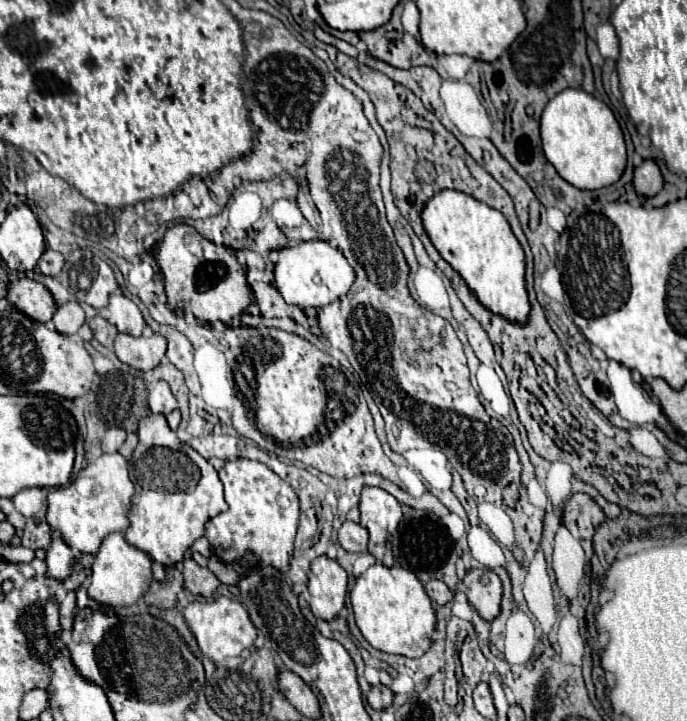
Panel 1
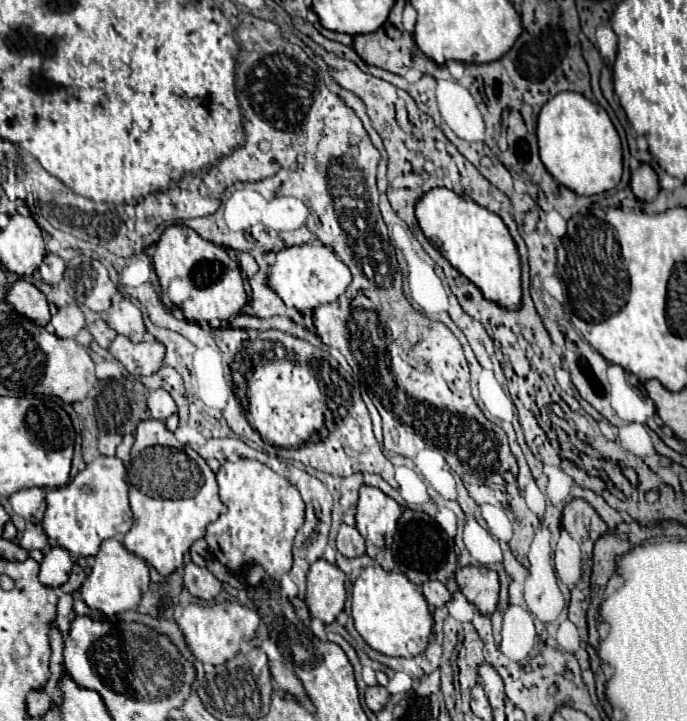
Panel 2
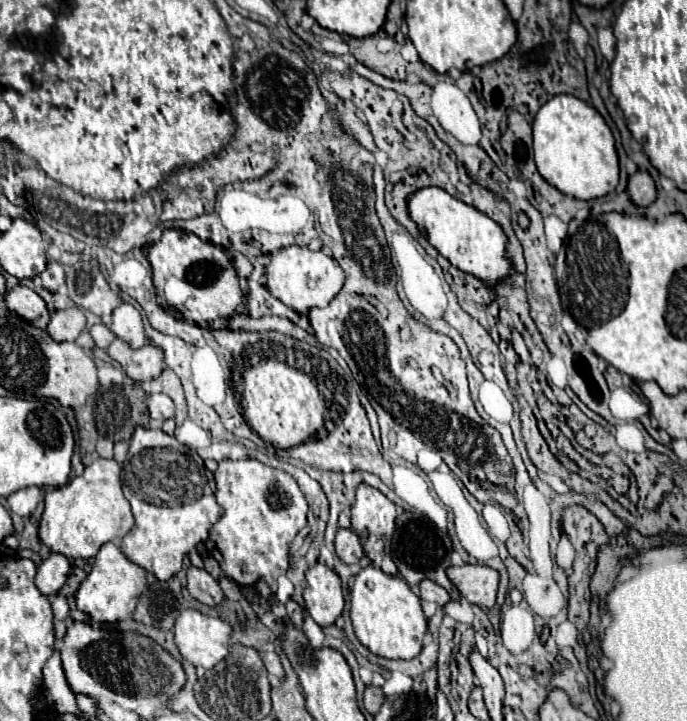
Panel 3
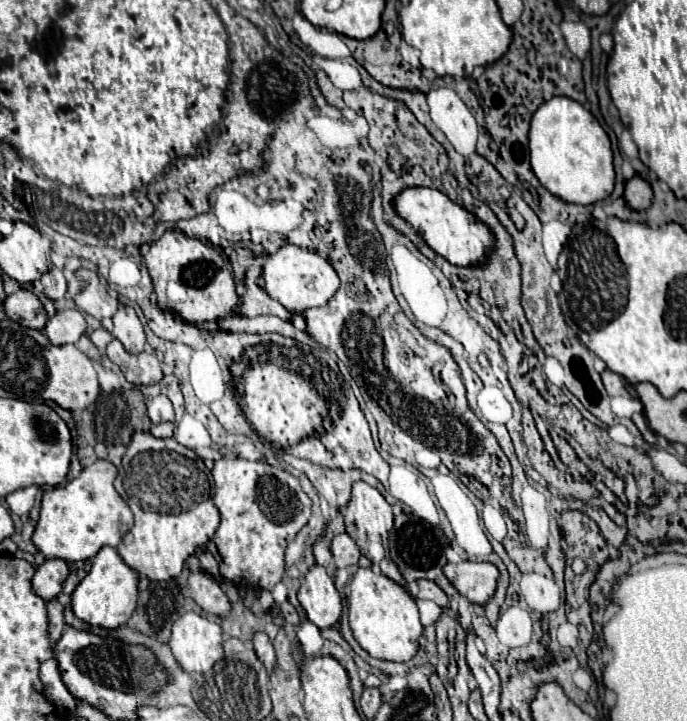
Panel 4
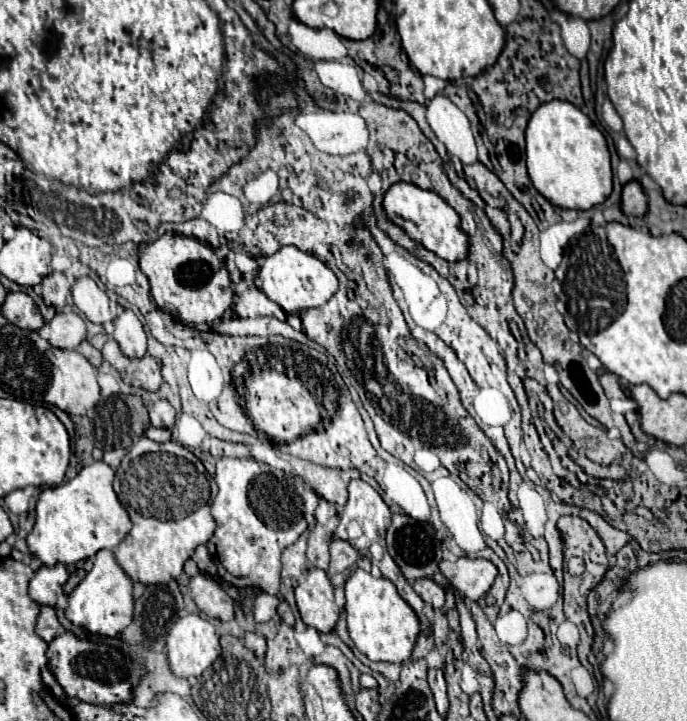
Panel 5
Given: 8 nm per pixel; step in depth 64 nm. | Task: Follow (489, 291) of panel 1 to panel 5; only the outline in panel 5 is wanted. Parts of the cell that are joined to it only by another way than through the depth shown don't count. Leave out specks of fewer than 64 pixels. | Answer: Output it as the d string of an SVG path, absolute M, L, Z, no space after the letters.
M398 182L394 184L386 196L384 196L384 208L388 218L398 224L400 228L404 228L408 232L408 236L416 242L420 242L422 246L426 246L428 250L432 250L436 256L448 260L448 262L458 262L464 260L468 256L470 250L470 238L468 234L462 230L462 222L458 212L446 202L442 200L436 192L430 190L422 190L414 184L406 184L406 182Z

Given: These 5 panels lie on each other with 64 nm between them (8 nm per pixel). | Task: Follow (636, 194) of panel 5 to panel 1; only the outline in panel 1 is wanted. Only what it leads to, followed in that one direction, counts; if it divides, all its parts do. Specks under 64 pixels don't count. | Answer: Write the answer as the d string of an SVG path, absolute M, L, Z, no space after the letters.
M648 158L644 160L636 170L634 170L634 188L638 194L644 196L656 196L664 186L664 178L662 172L658 168L658 164Z

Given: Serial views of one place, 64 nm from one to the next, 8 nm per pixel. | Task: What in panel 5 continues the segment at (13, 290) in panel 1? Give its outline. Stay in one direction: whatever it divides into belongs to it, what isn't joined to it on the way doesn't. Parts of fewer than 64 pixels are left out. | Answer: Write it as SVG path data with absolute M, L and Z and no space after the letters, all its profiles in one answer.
M12 292L6 296L2 306L4 318L24 330L40 330L44 326L44 318L36 306L36 302L24 292Z

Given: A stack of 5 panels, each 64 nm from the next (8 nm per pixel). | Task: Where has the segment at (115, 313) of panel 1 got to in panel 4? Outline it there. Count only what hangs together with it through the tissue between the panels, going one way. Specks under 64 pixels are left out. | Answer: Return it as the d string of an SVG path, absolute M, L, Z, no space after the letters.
M120 306L118 312L112 316L112 320L114 320L112 336L118 338L128 352L136 354L146 348L146 334L132 306Z

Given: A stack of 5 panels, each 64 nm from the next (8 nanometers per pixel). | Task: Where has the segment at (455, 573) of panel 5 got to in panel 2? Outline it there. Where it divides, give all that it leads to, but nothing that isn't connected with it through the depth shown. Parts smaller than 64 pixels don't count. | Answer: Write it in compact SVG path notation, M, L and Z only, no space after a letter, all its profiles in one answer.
M466 566L456 570L456 582L462 594L472 602L480 614L490 616L498 606L500 582L494 570L482 566Z

